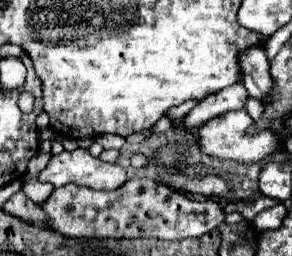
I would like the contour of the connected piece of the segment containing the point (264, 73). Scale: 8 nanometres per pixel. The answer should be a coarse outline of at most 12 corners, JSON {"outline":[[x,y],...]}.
{"outline":[[262,48],[244,52],[244,86],[262,104],[270,102],[274,80]]}

